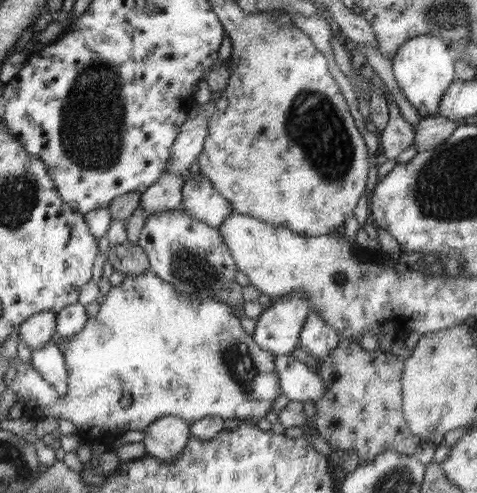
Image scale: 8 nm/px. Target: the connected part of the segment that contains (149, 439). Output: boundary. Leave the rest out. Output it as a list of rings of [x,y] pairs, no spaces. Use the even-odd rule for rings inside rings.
[[[164,416],[154,420],[150,427],[144,430],[144,443],[147,454],[172,464],[190,440],[189,423],[178,416]]]

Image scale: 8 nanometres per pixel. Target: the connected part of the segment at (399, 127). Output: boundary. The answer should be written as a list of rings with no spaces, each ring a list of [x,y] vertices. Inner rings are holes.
[[[392,99],[388,101],[389,121],[384,130],[378,132],[379,153],[386,158],[398,158],[398,155],[409,146],[414,145],[415,130],[400,112]]]

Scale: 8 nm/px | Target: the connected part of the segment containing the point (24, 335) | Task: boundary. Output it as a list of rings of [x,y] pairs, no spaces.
[[[42,310],[26,319],[18,328],[18,344],[24,343],[30,350],[42,348],[52,342],[57,331],[57,313],[53,310]]]

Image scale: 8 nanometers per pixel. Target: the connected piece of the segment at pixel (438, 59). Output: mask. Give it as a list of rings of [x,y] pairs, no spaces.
[[[420,34],[416,38],[410,38],[398,48],[392,60],[395,80],[408,102],[417,108],[419,115],[423,118],[436,117],[446,88],[456,79],[454,78],[455,59],[449,45],[441,37]]]

